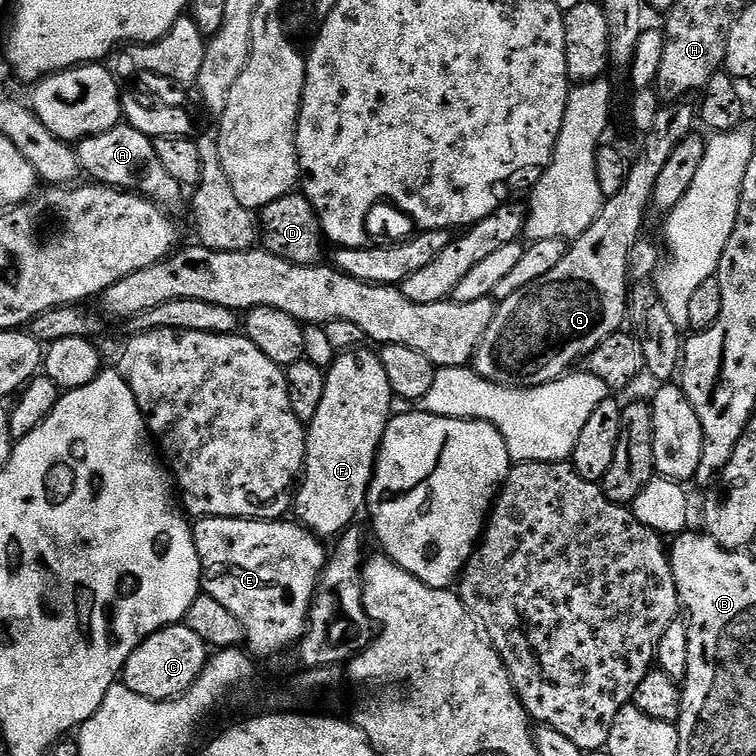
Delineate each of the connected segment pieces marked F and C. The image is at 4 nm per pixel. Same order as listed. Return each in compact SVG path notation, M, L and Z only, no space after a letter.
M364 351L337 355L326 372L326 394L322 394L318 414L306 428L306 458L296 512L299 523L321 538L339 537L365 507L380 440L392 416L390 378L386 378L379 355Z
M186 623L167 624L150 634L126 658L122 682L134 694L151 700L175 700L188 692L198 682L210 659L210 649Z

